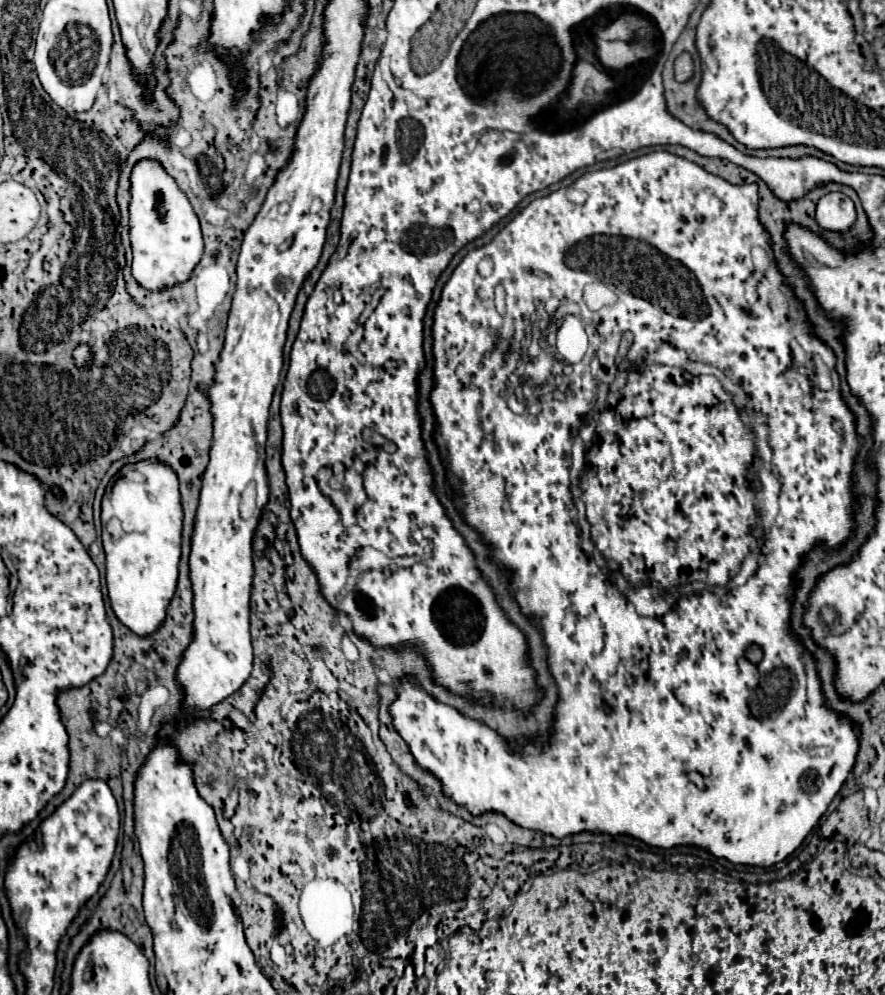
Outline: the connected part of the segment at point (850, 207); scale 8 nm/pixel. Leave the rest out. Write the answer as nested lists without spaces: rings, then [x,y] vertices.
[[[828,192],[824,198],[820,198],[816,208],[816,220],[826,230],[844,232],[848,230],[856,220],[856,210],[852,200],[842,192]]]

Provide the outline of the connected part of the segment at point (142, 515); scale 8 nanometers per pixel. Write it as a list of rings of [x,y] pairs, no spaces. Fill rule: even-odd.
[[[142,460],[136,464],[126,464],[122,474],[110,488],[106,488],[102,498],[102,544],[106,552],[106,586],[112,610],[124,626],[130,626],[136,634],[150,634],[150,630],[158,630],[158,622],[166,616],[166,606],[176,590],[178,580],[178,562],[180,562],[180,546],[182,546],[182,506],[178,492],[178,476],[176,472],[160,462],[160,460]],[[116,518],[122,524],[122,536],[112,540],[106,530],[106,524]]]

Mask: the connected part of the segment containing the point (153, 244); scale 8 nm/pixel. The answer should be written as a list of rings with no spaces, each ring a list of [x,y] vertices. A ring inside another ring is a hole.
[[[140,160],[130,172],[130,244],[134,250],[132,276],[146,290],[166,290],[170,286],[190,280],[194,268],[198,266],[204,240],[200,230],[200,220],[178,188],[176,180],[166,172],[166,168],[156,160]],[[158,194],[166,194],[166,202],[158,202]],[[166,206],[166,214],[158,214]]]

